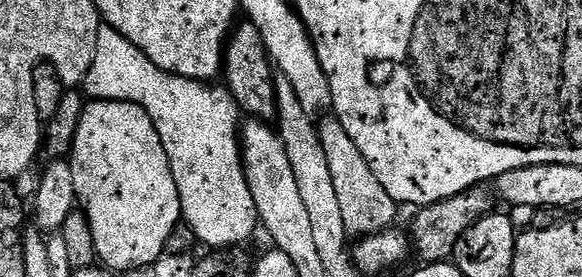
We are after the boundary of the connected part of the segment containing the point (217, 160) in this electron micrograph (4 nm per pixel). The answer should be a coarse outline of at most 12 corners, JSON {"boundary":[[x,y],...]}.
{"boundary":[[117,29],[81,87],[149,113],[207,249],[257,231],[226,86],[165,73]]}

